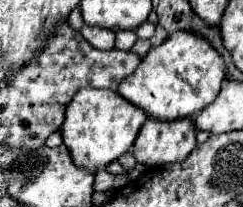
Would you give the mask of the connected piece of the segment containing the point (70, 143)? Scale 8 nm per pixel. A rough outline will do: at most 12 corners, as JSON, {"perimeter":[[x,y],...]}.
{"perimeter":[[80,89],[60,129],[76,165],[130,151],[148,115],[110,89]]}

